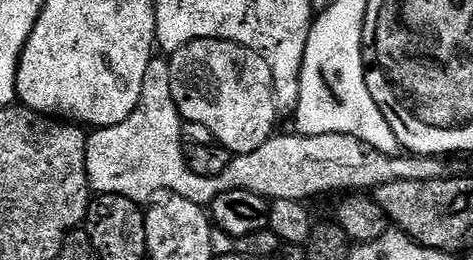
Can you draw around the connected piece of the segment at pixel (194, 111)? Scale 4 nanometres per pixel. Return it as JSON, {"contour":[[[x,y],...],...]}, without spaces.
{"contour":[[[196,40],[168,57],[171,94],[182,121],[200,122],[234,156],[259,150],[275,134],[279,119],[271,66],[255,50],[230,40]]]}

